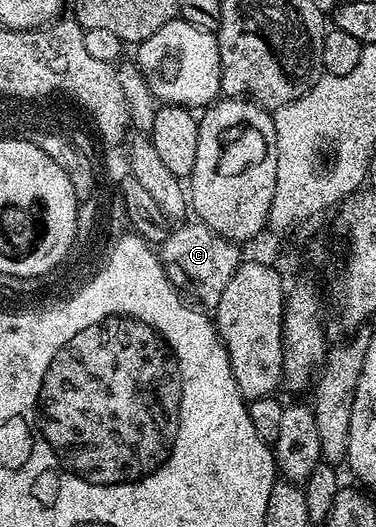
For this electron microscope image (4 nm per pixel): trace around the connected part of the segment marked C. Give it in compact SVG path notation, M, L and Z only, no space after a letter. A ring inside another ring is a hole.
M199 222L181 223L169 231L168 236L158 246L160 263L164 271L173 281L189 280L192 283L192 292L201 300L199 303L205 309L215 309L218 298L222 298L222 290L234 278L234 270L242 263L242 255L237 241L228 240L222 234L210 230L210 226ZM204 304L205 305L204 305ZM208 307L208 308L207 308Z

